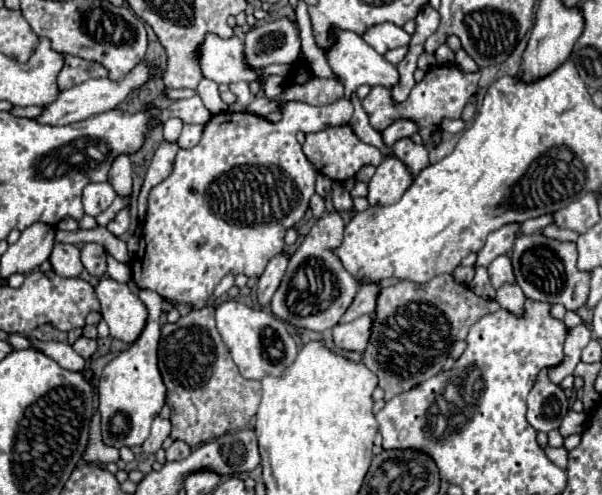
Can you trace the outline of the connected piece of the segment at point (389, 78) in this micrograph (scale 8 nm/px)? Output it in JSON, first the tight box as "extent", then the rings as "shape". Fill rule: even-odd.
{"extent":[326,32,400,98],"shape":[[[334,32],[336,42],[334,48],[330,48],[330,52],[326,52],[328,64],[334,70],[334,74],[342,80],[344,88],[346,88],[346,98],[350,98],[350,94],[360,88],[362,84],[368,86],[384,86],[384,88],[394,88],[400,82],[400,74],[396,70],[394,64],[390,64],[384,56],[380,56],[374,48],[370,48],[370,44],[366,44],[358,34],[354,32]]]}

